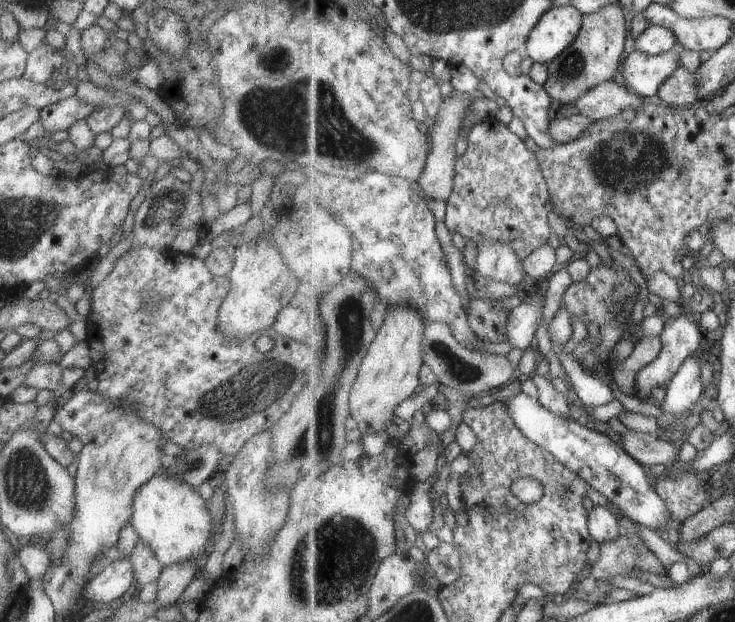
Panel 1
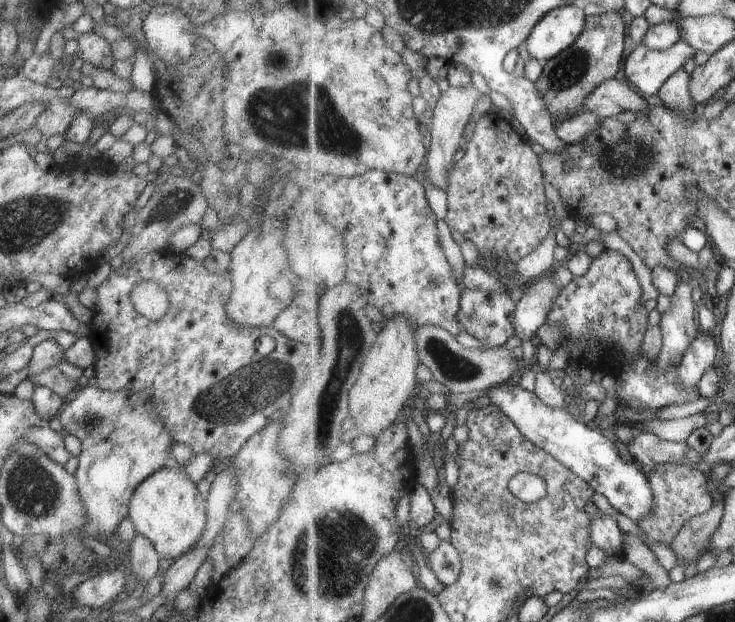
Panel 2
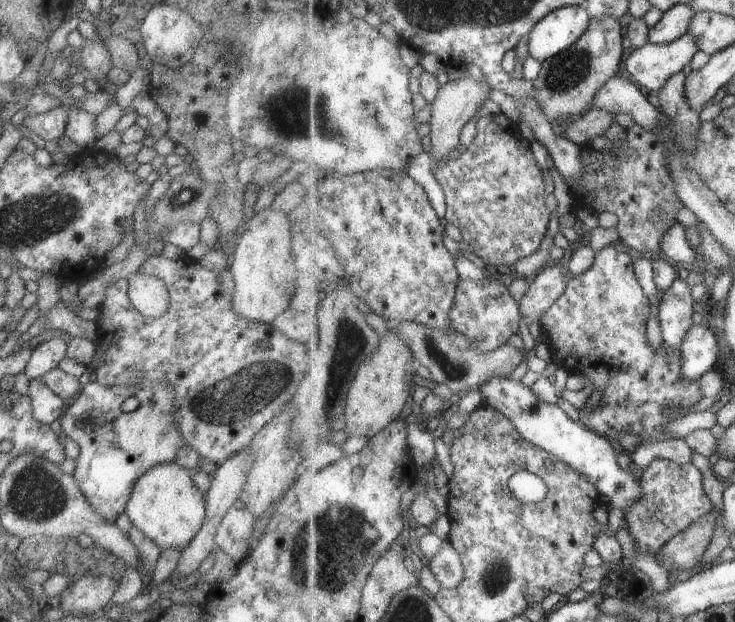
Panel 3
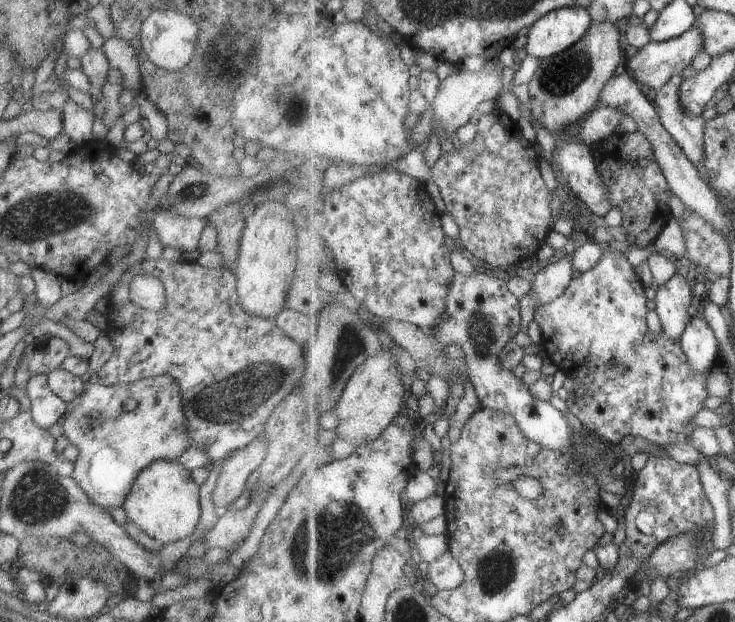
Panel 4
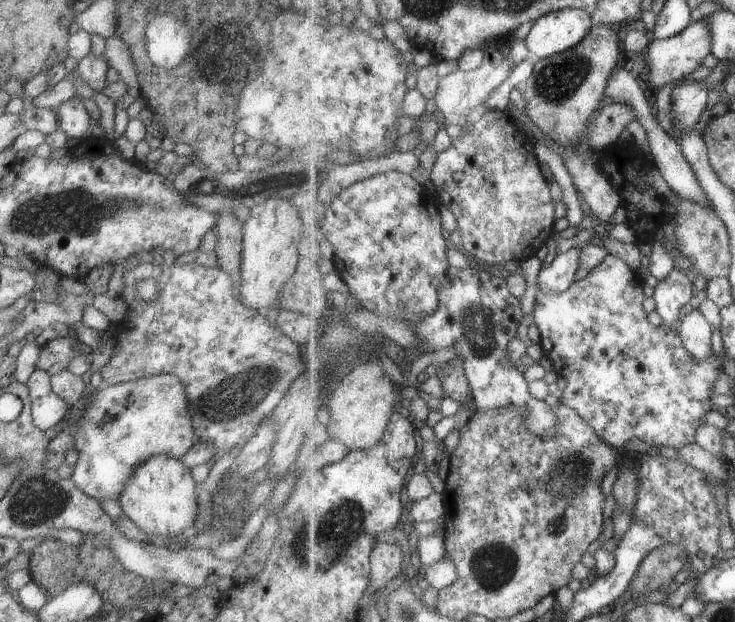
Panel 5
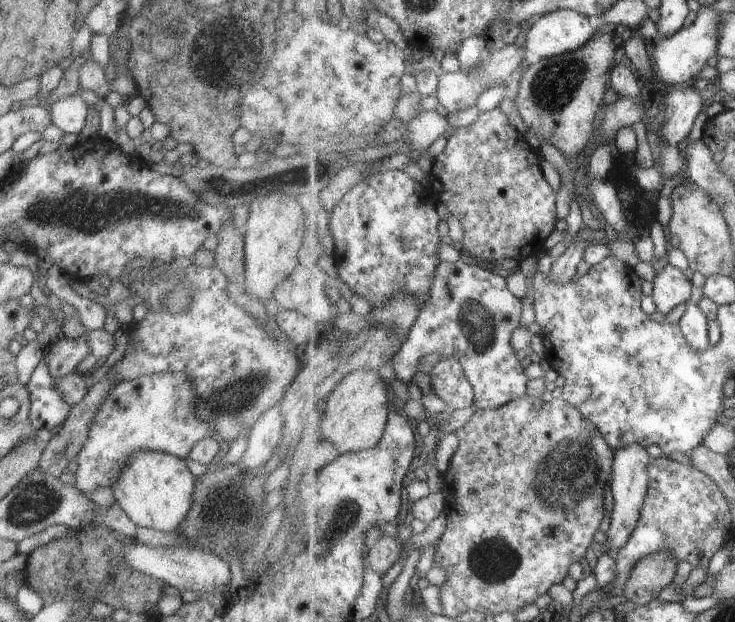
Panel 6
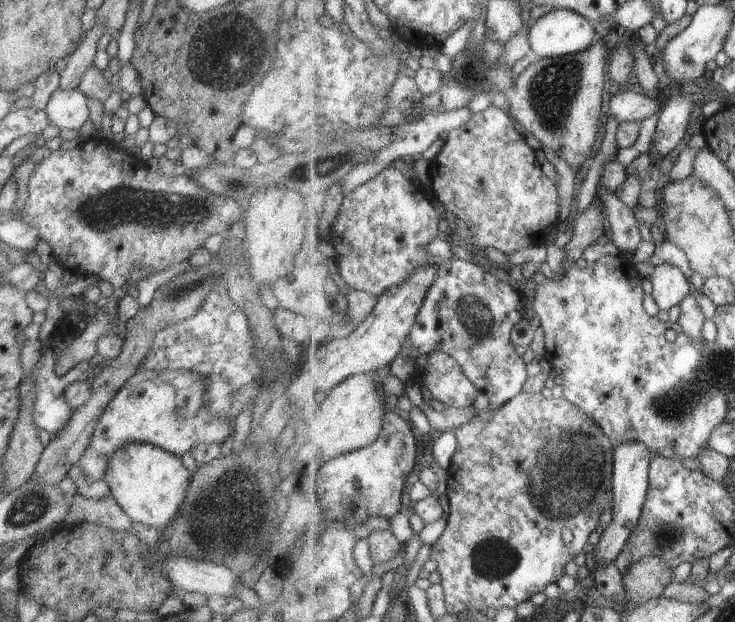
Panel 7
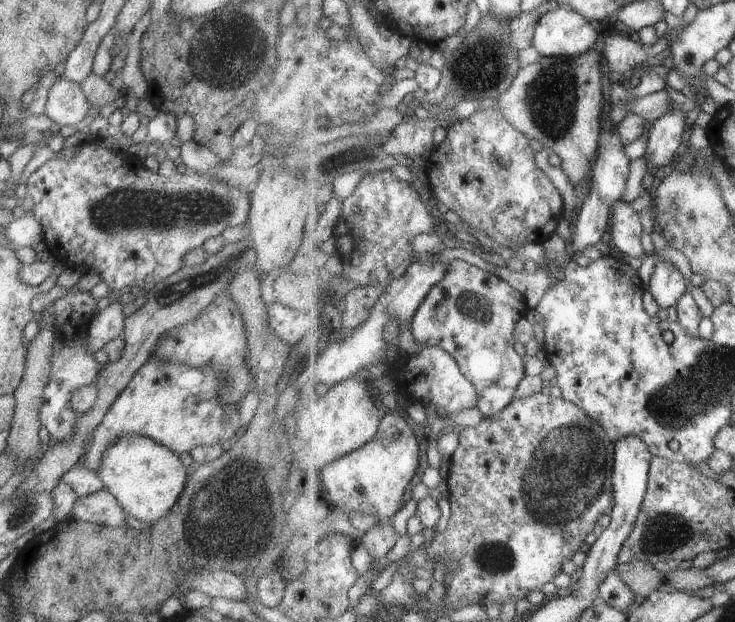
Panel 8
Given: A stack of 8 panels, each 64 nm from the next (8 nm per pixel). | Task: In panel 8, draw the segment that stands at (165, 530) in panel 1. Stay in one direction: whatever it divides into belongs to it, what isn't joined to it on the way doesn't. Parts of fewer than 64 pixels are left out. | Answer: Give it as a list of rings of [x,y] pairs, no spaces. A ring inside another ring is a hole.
[[[124,433],[108,445],[97,474],[126,514],[147,525],[165,517],[184,490],[188,476],[187,468],[173,450],[136,433]]]

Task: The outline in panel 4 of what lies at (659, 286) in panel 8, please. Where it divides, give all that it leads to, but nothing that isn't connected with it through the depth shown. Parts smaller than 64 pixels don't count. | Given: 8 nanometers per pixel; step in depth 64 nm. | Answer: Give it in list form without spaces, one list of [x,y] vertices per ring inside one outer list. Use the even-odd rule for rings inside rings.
[[[676,273],[670,282],[659,287],[655,300],[664,330],[676,340],[682,340],[688,323],[693,319],[691,306],[696,302],[694,288],[688,278]]]

